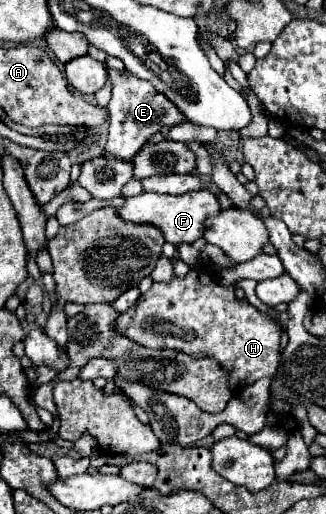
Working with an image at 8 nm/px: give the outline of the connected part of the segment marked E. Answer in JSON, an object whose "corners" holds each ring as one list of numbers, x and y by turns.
{"corners":[[107,68,107,74,109,74,109,80,113,84,113,98,107,106,111,126,109,126,107,144,103,148,105,150,103,156,131,162,131,158,137,154,137,150,153,134,157,134,161,130,161,126,175,126,181,120,185,120,185,116,163,94,155,92,147,80,141,80,129,72,115,70,115,68]]}

